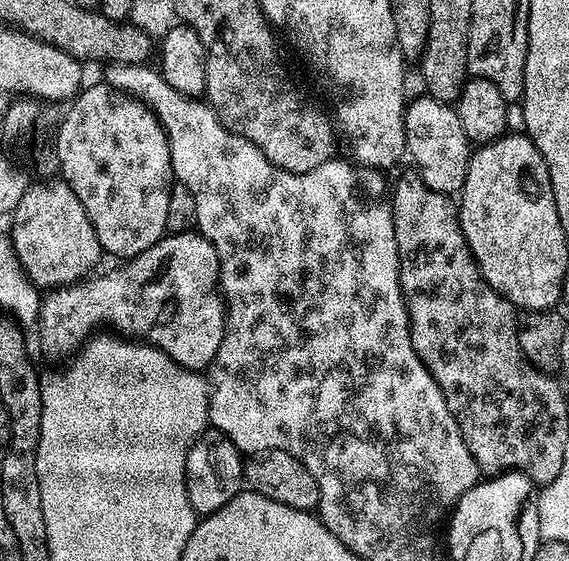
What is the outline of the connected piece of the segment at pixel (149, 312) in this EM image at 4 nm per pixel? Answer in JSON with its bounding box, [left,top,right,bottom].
[38,230,226,370]

